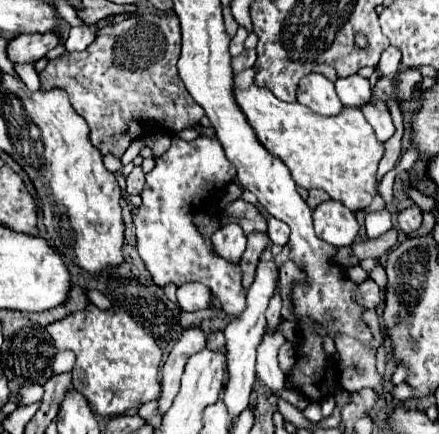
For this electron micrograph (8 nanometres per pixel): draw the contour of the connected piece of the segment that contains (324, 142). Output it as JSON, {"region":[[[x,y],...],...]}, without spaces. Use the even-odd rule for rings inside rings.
{"region":[[[234,86],[234,98],[252,126],[258,142],[290,170],[296,186],[300,188],[328,188],[328,176],[342,176],[342,204],[356,212],[368,208],[376,194],[376,170],[384,154],[384,144],[376,140],[374,128],[366,122],[362,110],[344,108],[336,116],[320,116],[306,106],[278,100],[264,86],[248,86],[244,90]]]}

